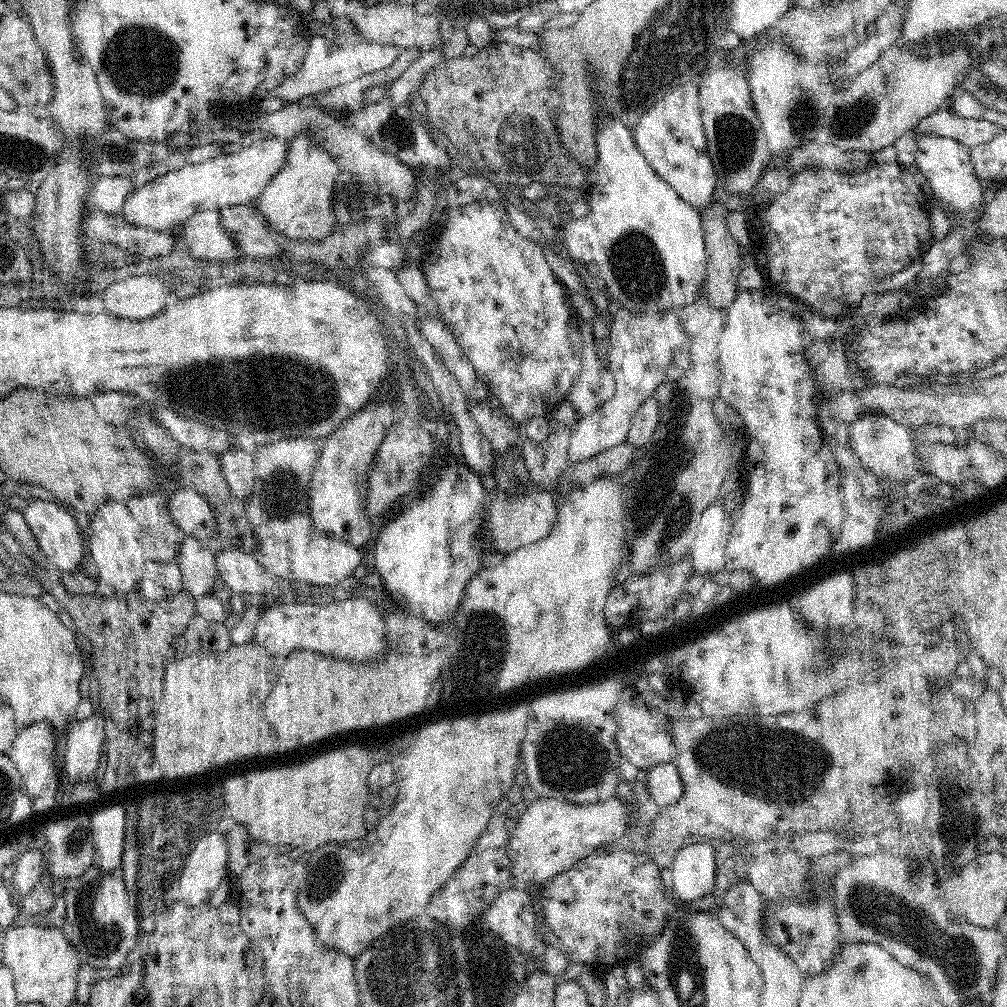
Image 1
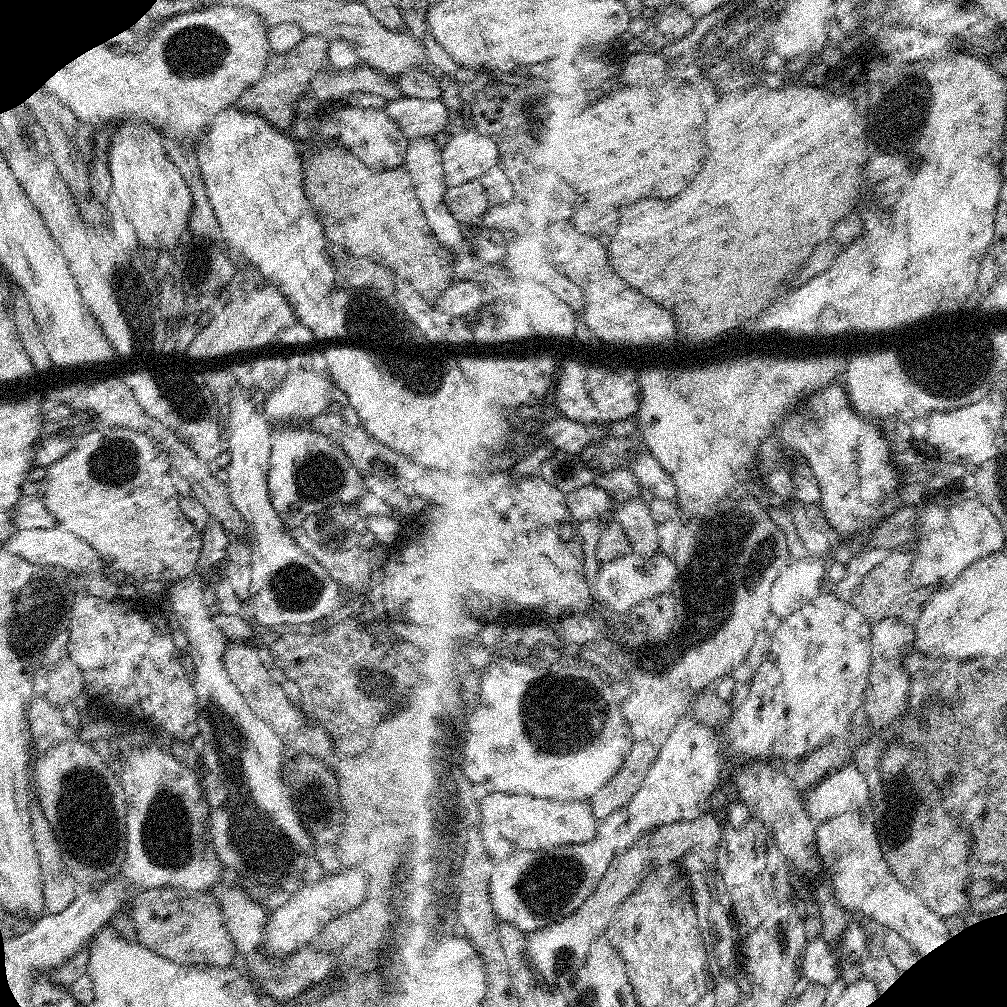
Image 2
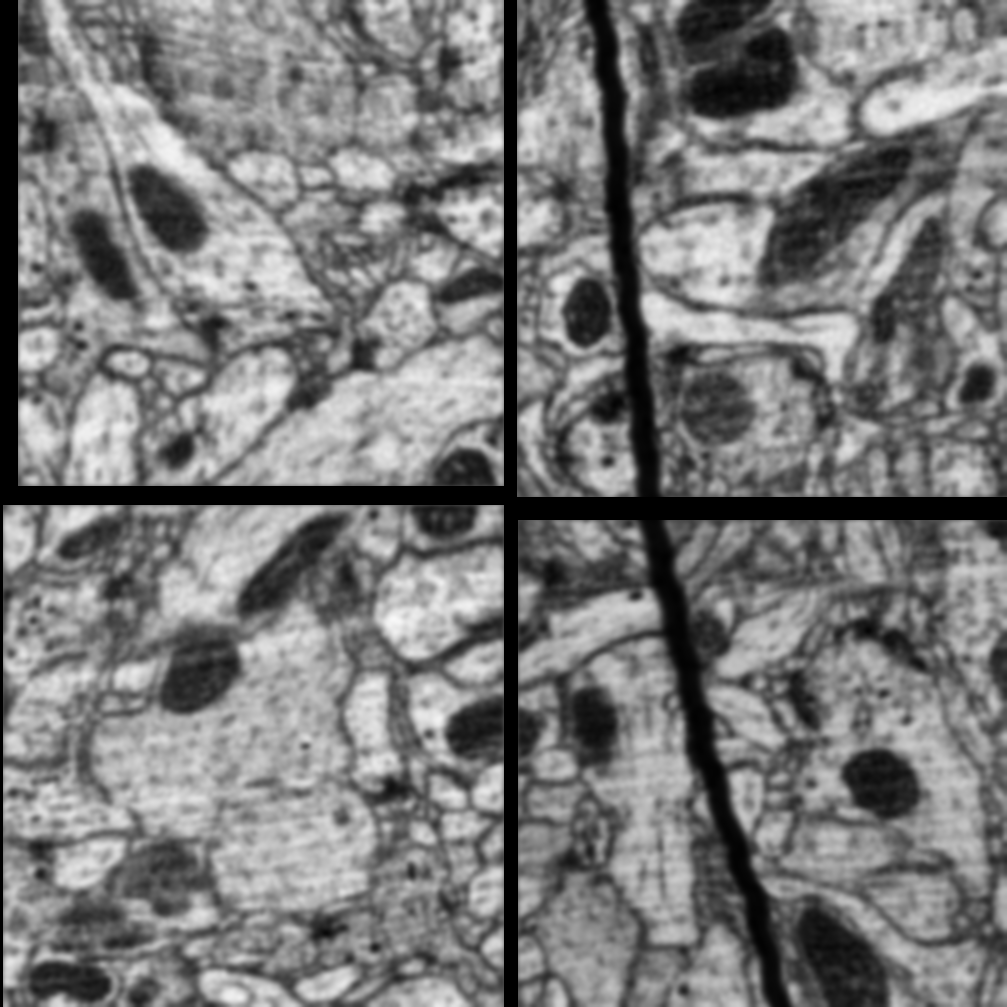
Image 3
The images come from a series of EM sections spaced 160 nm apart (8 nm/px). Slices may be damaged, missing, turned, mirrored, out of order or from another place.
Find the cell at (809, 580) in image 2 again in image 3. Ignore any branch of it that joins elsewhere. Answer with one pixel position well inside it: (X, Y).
(434, 265)

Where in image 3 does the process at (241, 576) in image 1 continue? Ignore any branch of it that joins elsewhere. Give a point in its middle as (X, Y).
(450, 796)

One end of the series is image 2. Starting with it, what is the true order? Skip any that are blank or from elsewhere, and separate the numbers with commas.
2, 1, 3

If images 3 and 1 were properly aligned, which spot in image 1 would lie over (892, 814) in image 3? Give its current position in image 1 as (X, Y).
(108, 57)

